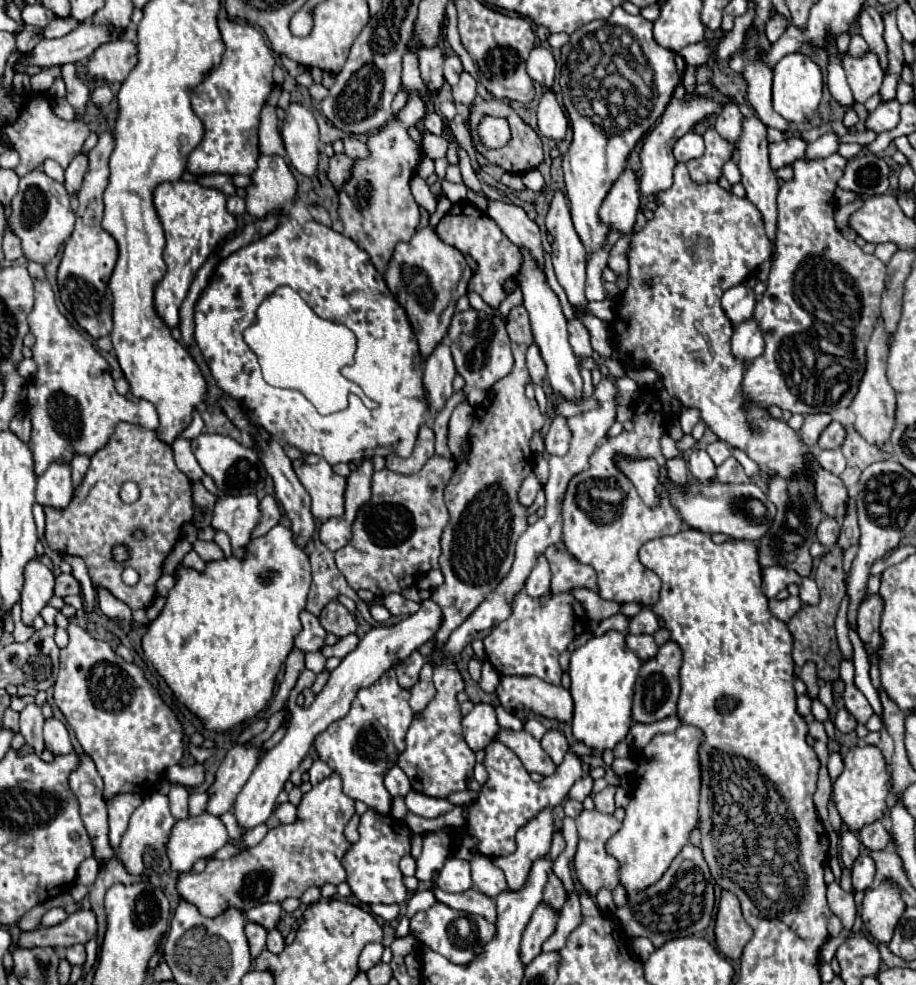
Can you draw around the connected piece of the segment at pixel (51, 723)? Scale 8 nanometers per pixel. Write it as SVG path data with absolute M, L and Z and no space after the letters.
M56 716L44 720L44 742L46 742L46 750L50 750L54 754L72 752L70 734L68 734L66 726Z

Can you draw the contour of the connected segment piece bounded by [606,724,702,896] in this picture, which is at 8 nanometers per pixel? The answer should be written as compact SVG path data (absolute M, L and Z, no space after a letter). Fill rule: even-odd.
M682 724L676 728L676 732L656 734L636 758L638 770L632 776L626 818L622 828L606 842L608 854L620 864L620 884L628 896L652 886L662 878L698 824L700 744L702 732L694 726ZM644 758L650 758L650 762L644 762Z

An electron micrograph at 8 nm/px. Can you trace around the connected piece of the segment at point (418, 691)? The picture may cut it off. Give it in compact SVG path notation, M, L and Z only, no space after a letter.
M422 666L422 674L418 678L418 682L412 686L410 690L410 706L414 712L420 712L422 708L426 708L426 704L434 698L436 690L432 684L432 666Z

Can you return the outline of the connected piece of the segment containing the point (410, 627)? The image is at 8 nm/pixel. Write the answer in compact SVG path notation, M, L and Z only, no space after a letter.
M430 598L424 600L422 608L416 614L404 618L400 624L376 626L370 632L366 632L366 636L360 640L358 648L354 652L350 652L346 658L342 658L340 666L330 672L326 686L322 688L322 692L314 698L314 702L308 708L300 708L294 702L294 698L288 700L288 710L292 712L292 720L290 720L290 726L286 730L286 736L260 758L252 776L248 778L248 782L244 784L240 794L236 796L234 814L242 826L254 828L258 824L264 824L272 816L278 794L282 792L290 774L294 770L298 770L302 758L310 752L314 736L324 732L332 722L344 718L350 710L350 704L352 704L356 692L360 688L374 684L392 666L394 660L408 658L418 646L432 640L440 622L442 622L442 610L438 608L438 604L432 602Z

